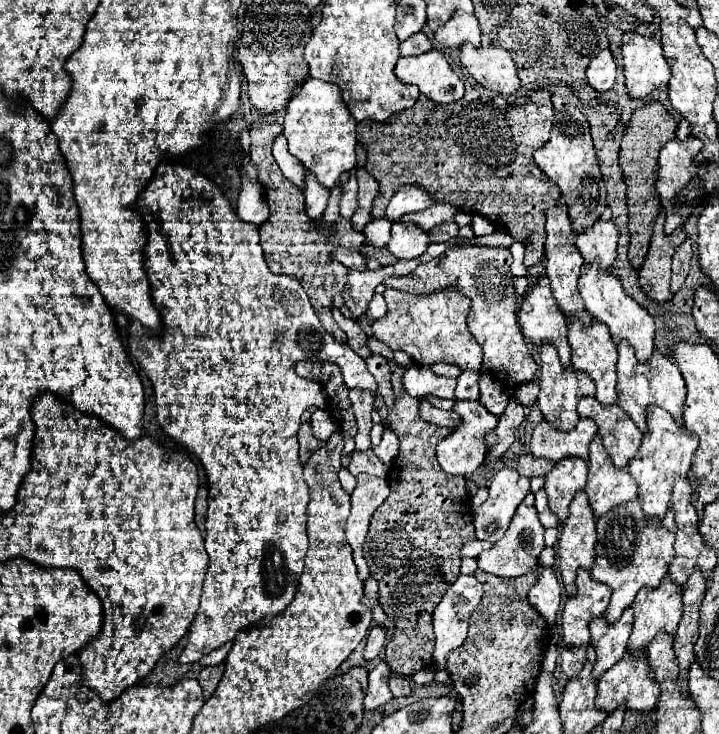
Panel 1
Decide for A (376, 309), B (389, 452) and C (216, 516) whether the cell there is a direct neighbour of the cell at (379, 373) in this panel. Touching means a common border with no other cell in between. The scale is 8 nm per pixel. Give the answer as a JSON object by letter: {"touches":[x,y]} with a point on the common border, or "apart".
{"A":"apart","B":"apart","C":{"touches":[371,374]}}

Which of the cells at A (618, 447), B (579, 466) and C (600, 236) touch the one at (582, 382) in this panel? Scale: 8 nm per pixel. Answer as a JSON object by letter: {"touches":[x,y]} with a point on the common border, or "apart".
{"A":{"touches":[578,403]},"B":"apart","C":"apart"}

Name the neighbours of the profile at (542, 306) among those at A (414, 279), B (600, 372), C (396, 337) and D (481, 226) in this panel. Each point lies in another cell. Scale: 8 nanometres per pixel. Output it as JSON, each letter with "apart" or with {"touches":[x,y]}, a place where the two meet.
{"A":{"touches":[518,323]},"B":{"touches":[568,343]},"C":"apart","D":"apart"}

